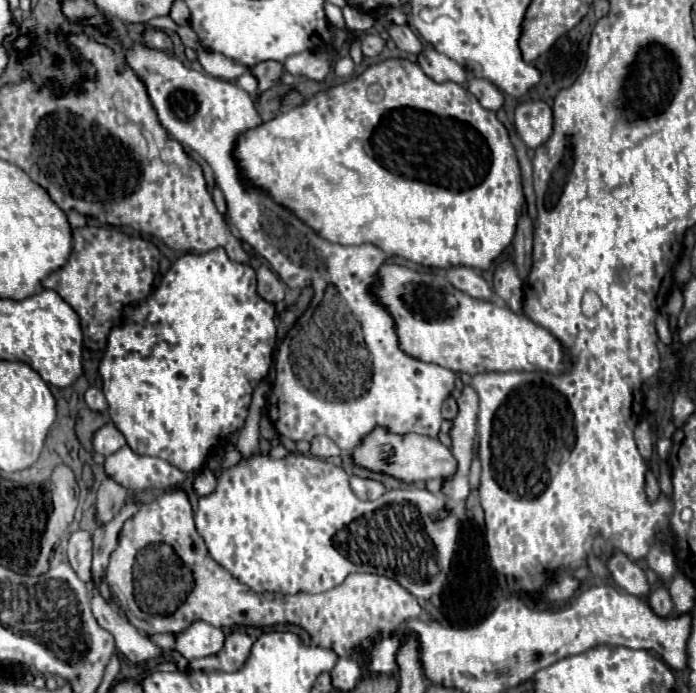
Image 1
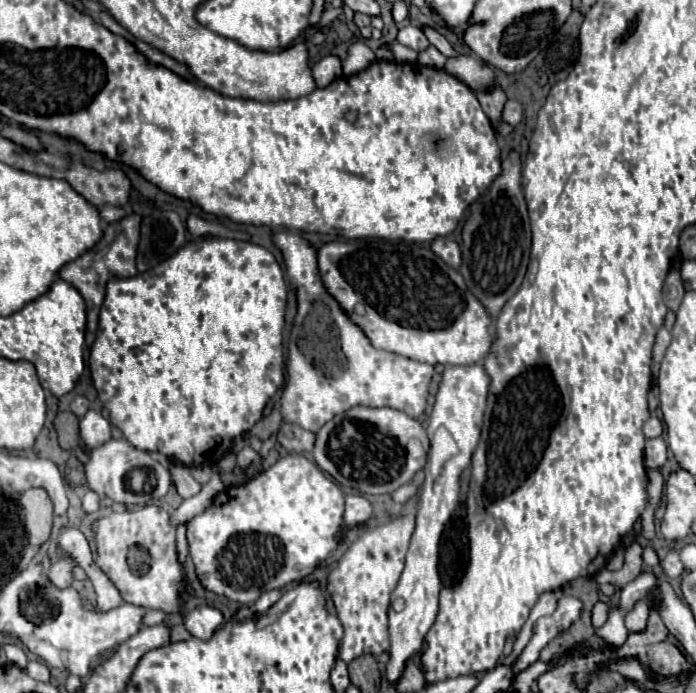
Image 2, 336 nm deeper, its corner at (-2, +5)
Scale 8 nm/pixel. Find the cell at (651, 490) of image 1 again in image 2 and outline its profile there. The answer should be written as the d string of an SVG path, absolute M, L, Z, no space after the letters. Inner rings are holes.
M663 438L647 440L643 456L645 456L645 466L647 468L661 468L665 464L665 460L667 460L667 444L665 444L665 440Z

